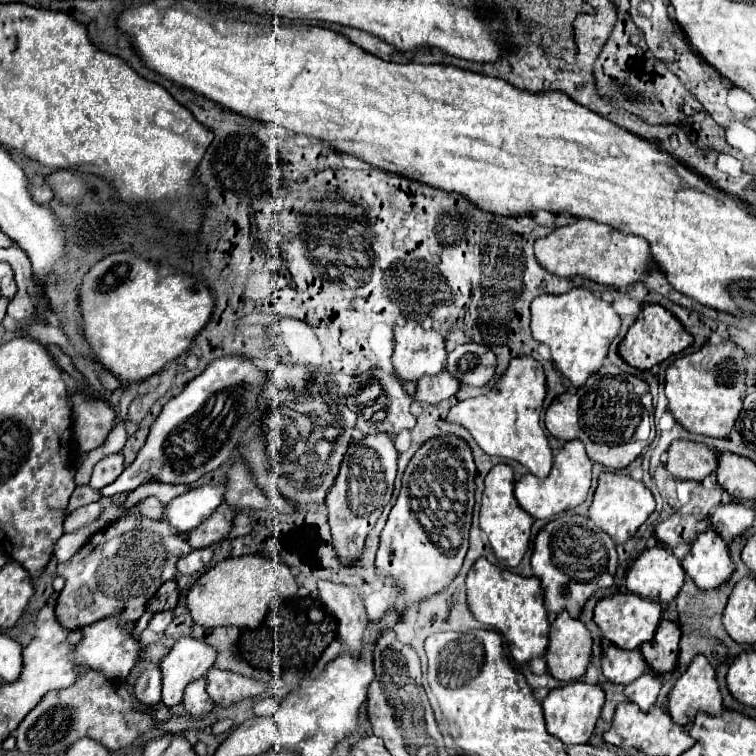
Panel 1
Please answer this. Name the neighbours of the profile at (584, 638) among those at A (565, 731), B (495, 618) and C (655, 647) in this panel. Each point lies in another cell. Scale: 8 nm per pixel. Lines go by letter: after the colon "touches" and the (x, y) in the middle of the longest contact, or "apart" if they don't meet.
A: touches (572, 681)
B: touches (547, 640)
C: apart

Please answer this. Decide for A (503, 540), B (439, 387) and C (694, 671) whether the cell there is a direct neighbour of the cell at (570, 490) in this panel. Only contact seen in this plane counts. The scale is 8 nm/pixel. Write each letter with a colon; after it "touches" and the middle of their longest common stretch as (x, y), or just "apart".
A: touches (518, 503)
B: apart
C: apart

